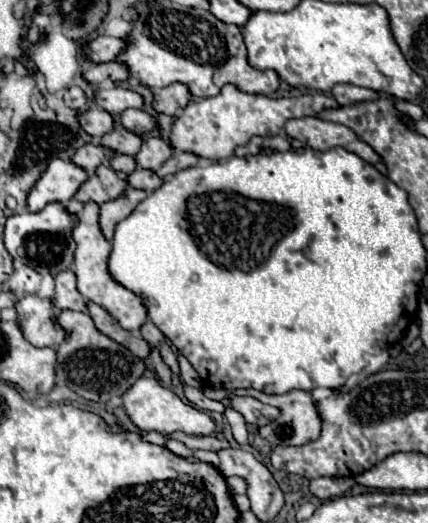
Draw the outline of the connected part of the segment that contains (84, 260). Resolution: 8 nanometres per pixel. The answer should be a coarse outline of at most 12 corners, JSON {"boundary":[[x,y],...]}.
{"boundary":[[88,202],[74,228],[78,292],[140,332],[144,302],[108,272],[112,244],[100,206]]}

